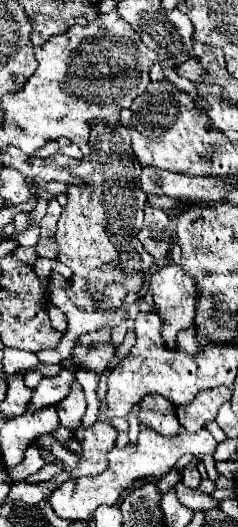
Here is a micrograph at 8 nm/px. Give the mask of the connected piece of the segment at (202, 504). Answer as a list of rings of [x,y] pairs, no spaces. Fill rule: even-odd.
[[[182,481],[176,483],[176,493],[178,493],[178,499],[182,505],[186,505],[188,509],[210,509],[210,507],[218,507],[220,501],[214,501],[210,495],[202,493],[200,489],[190,489],[186,487]]]

